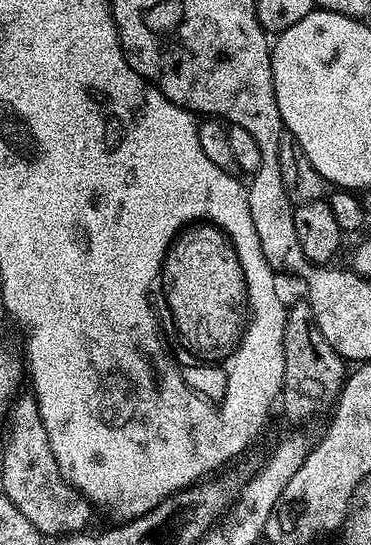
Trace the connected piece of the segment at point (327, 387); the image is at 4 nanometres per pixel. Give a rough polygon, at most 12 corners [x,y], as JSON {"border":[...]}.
{"border":[[308,299],[283,326],[286,418],[332,409],[346,361],[323,338]]}

